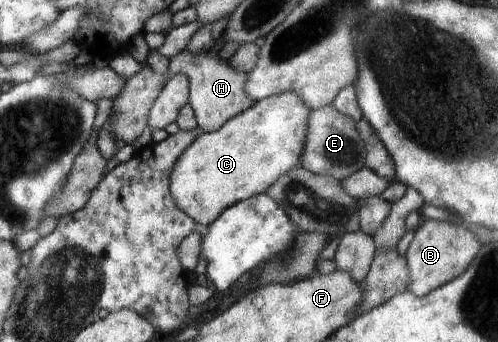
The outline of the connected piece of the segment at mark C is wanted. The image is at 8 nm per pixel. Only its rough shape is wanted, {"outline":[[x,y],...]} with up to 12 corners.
{"outline":[[299,94],[257,101],[179,157],[175,205],[209,226],[303,164]]}

